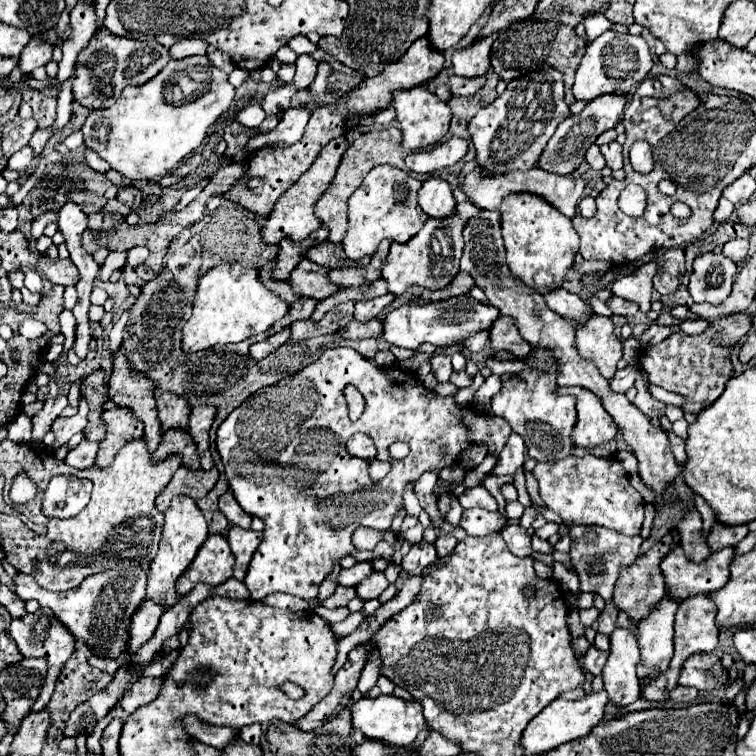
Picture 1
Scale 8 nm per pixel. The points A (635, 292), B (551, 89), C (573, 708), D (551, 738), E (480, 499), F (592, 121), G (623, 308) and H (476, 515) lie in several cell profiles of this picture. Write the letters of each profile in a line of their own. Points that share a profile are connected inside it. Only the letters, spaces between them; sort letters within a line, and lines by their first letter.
A
B
C D
E
F
G
H

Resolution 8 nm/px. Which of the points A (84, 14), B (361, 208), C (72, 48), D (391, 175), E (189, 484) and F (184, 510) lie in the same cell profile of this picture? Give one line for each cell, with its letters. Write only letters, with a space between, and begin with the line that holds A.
A C
B D
E
F

